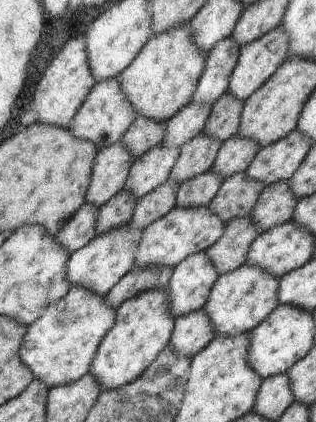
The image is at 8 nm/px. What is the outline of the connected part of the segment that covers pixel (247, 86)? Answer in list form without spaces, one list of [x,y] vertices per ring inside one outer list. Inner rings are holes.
[[[281,24],[274,27],[253,39],[249,43],[243,44],[240,48],[240,54],[236,66],[232,69],[230,75],[230,84],[227,92],[231,92],[235,97],[245,101],[259,87],[267,84],[270,77],[281,67],[290,51],[290,41],[287,32],[281,27]]]

